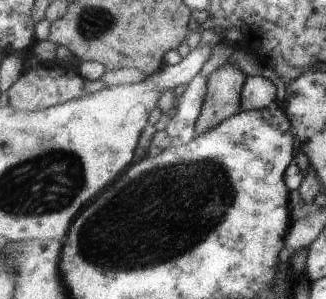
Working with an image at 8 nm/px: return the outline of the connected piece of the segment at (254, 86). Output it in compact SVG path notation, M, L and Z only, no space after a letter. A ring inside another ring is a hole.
M261 76L249 77L242 89L241 111L264 110L277 105L277 88L271 80Z

